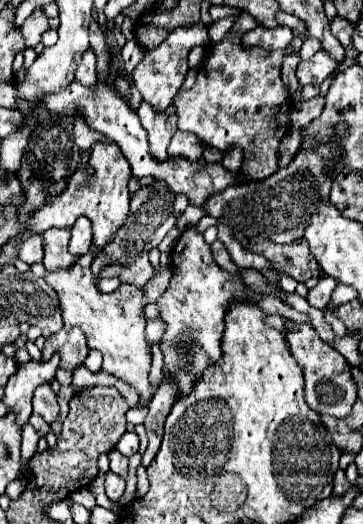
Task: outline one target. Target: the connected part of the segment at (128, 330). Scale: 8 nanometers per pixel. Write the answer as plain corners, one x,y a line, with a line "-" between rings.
88,252
80,256
70,268
58,270
58,272
46,272
44,280
48,286
52,286
60,298
60,308
62,308
62,318
64,318
64,328
70,330
78,326
86,334
86,344
88,348
98,350
104,356
102,370
114,374
116,378
126,380
132,388
140,392
142,402
150,402
154,396
156,388
150,386
148,382
148,372
150,372
150,352
144,336
144,290
128,288
122,284
118,290
112,294
104,294
98,290
94,275
90,270
90,264
96,256
93,252

